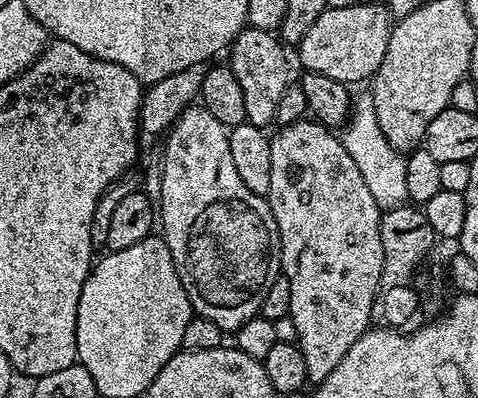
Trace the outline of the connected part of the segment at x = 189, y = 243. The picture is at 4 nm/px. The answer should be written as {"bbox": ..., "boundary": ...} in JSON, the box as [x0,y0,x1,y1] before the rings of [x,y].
{"bbox":[157,106,281,334],"boundary":[[[188,106],[181,113],[165,136],[167,145],[163,148],[163,173],[159,176],[157,220],[161,225],[161,238],[169,246],[175,269],[181,278],[181,286],[185,286],[185,294],[191,303],[192,313],[196,316],[209,318],[209,322],[217,322],[217,326],[221,326],[224,333],[233,334],[245,322],[249,322],[249,318],[259,315],[261,302],[265,302],[265,294],[268,292],[269,286],[273,286],[275,279],[281,275],[281,269],[279,267],[279,231],[277,230],[277,222],[273,218],[273,210],[264,197],[253,194],[253,190],[249,190],[249,186],[245,186],[241,182],[241,177],[233,167],[233,157],[229,154],[228,131],[225,125],[217,122],[217,118],[213,118],[213,114],[209,114],[209,110],[205,110],[202,106]]]}

